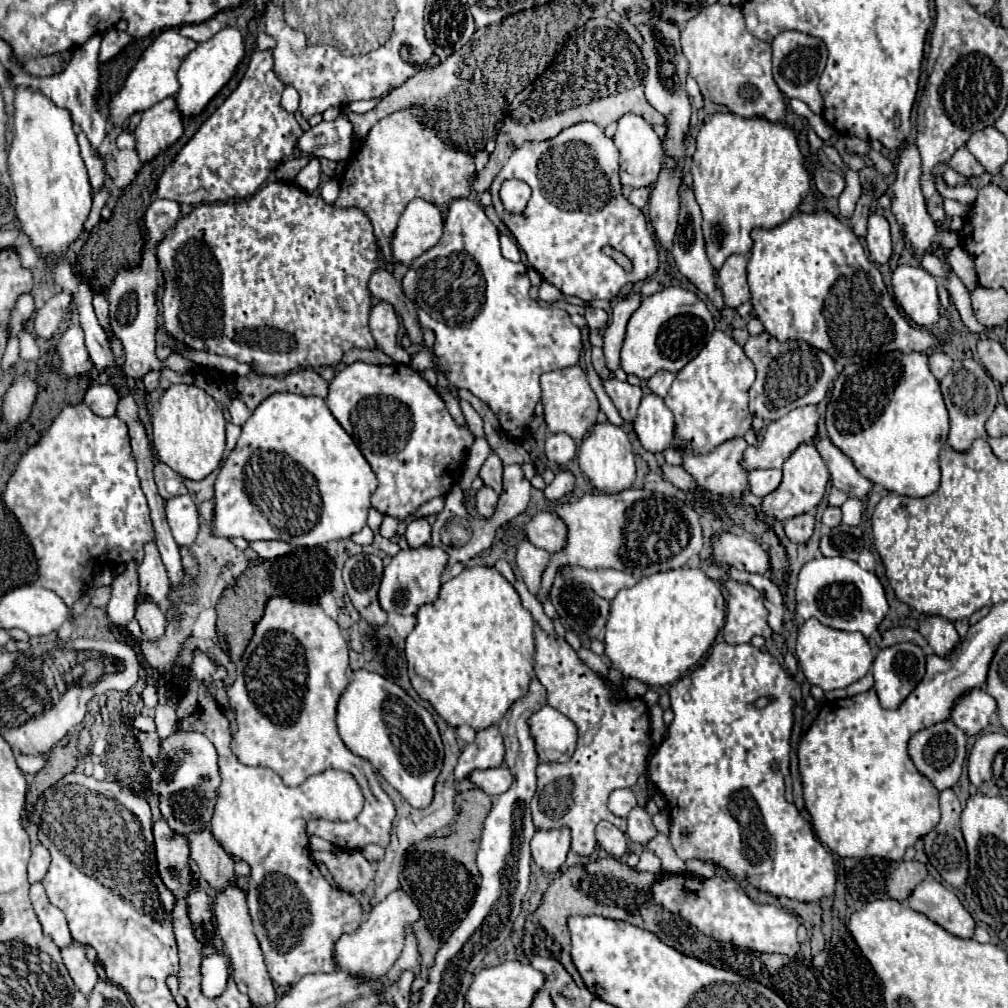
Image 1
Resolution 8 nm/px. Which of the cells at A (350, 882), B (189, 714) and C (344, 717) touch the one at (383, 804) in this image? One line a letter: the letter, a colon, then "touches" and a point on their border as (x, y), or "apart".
A: touches (351, 850)
B: touches (330, 819)
C: touches (337, 726)

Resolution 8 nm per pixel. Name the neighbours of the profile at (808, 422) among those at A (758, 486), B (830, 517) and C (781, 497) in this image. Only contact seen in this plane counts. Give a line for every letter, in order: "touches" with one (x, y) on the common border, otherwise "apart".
A: touches (766, 468)
B: apart
C: touches (795, 449)

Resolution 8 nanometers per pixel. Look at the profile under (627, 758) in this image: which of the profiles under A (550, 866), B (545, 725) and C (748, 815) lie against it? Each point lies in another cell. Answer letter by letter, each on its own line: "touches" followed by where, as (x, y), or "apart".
A: touches (560, 828)
B: touches (576, 735)
C: touches (648, 761)

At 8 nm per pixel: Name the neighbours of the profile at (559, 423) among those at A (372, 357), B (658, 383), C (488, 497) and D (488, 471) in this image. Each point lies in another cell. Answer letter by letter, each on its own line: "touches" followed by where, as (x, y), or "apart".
A: apart
B: apart
C: apart
D: apart

